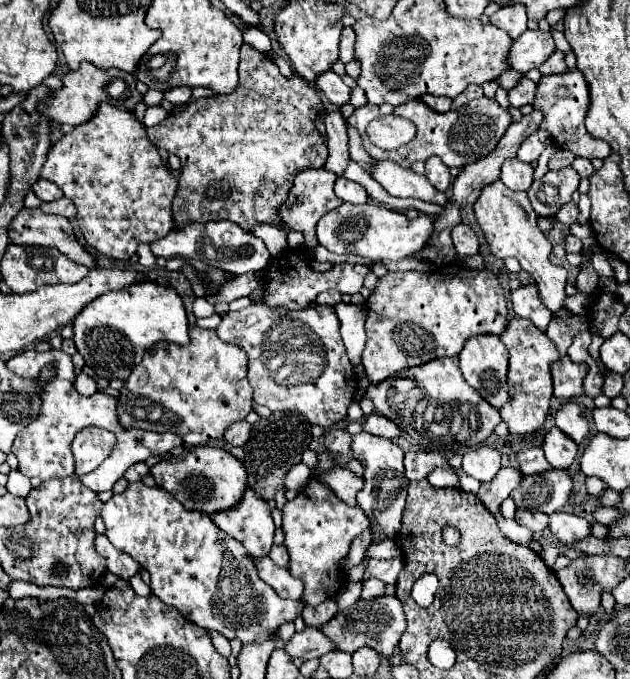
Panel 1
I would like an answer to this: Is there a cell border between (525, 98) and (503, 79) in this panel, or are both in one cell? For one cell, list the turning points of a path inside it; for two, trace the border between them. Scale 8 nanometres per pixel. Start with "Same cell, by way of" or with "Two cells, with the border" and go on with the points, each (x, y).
Two cells, with the border (507, 90), (512, 89), (513, 87), (515, 87), (515, 85), (518, 85), (518, 82), (522, 80), (522, 78), (524, 77)

